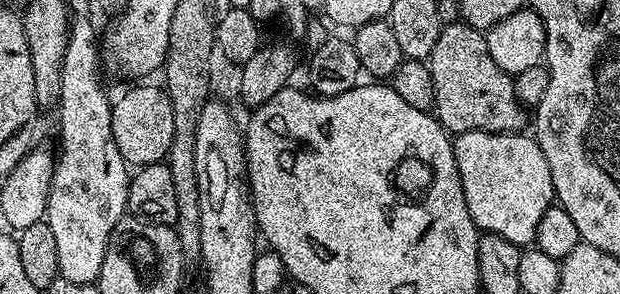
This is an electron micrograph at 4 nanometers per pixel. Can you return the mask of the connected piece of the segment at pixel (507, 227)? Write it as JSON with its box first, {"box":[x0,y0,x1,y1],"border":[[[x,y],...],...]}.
{"box":[453,132,556,246],"border":[[[460,132],[453,137],[453,142],[454,153],[456,154],[456,170],[460,174],[460,182],[464,186],[464,202],[468,202],[468,214],[472,214],[474,225],[483,233],[499,235],[500,238],[507,239],[508,242],[519,246],[530,246],[535,243],[538,227],[540,226],[540,218],[544,218],[544,214],[555,203],[556,197],[552,186],[552,170],[548,170],[548,158],[544,158],[544,150],[540,150],[540,146],[533,135],[522,135],[513,132]]]}

